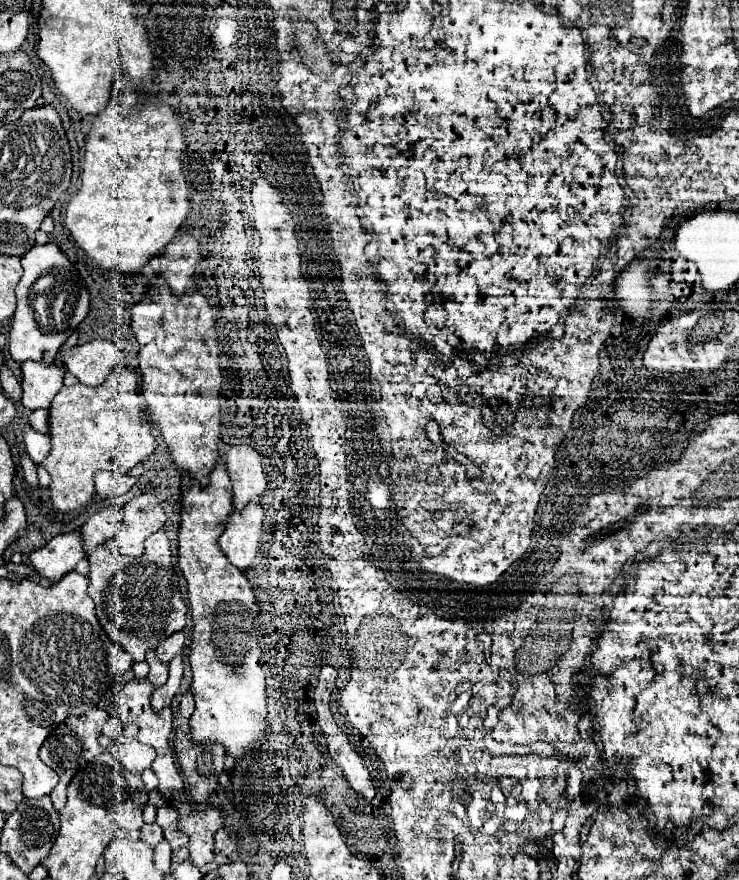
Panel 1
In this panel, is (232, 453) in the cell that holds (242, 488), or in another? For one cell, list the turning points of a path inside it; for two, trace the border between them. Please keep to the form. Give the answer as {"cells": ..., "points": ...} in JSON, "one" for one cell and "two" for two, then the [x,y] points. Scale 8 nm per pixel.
{"cells":"one","points":[[243,471]]}

